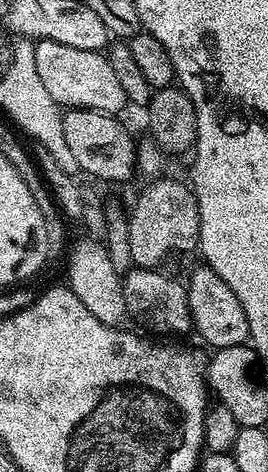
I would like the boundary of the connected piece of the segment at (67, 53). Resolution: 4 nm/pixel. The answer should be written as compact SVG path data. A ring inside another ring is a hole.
M41 40L35 44L36 64L38 77L42 85L49 90L50 97L64 109L88 108L98 112L122 113L122 108L128 107L125 90L121 90L121 82L117 82L117 74L113 74L113 66L109 66L103 52L90 52L89 50L73 50L73 46L61 46L57 42Z

